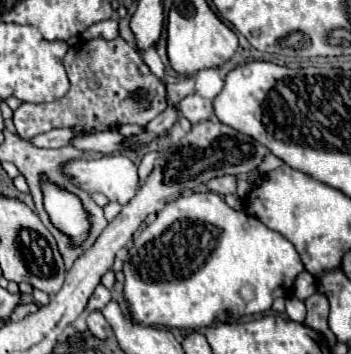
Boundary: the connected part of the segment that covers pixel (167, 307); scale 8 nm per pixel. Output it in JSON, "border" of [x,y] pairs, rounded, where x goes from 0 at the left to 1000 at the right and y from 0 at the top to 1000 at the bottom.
{"border":[[[544,545],[476,573],[447,619],[419,636],[368,703],[368,732],[350,749],[356,839],[368,850],[362,890],[385,912],[493,924],[493,929],[573,929],[601,912],[681,901],[766,879],[789,839],[823,839],[846,777],[863,766],[852,715],[789,653],[772,653],[738,619],[692,590],[658,590],[618,545]]]}

